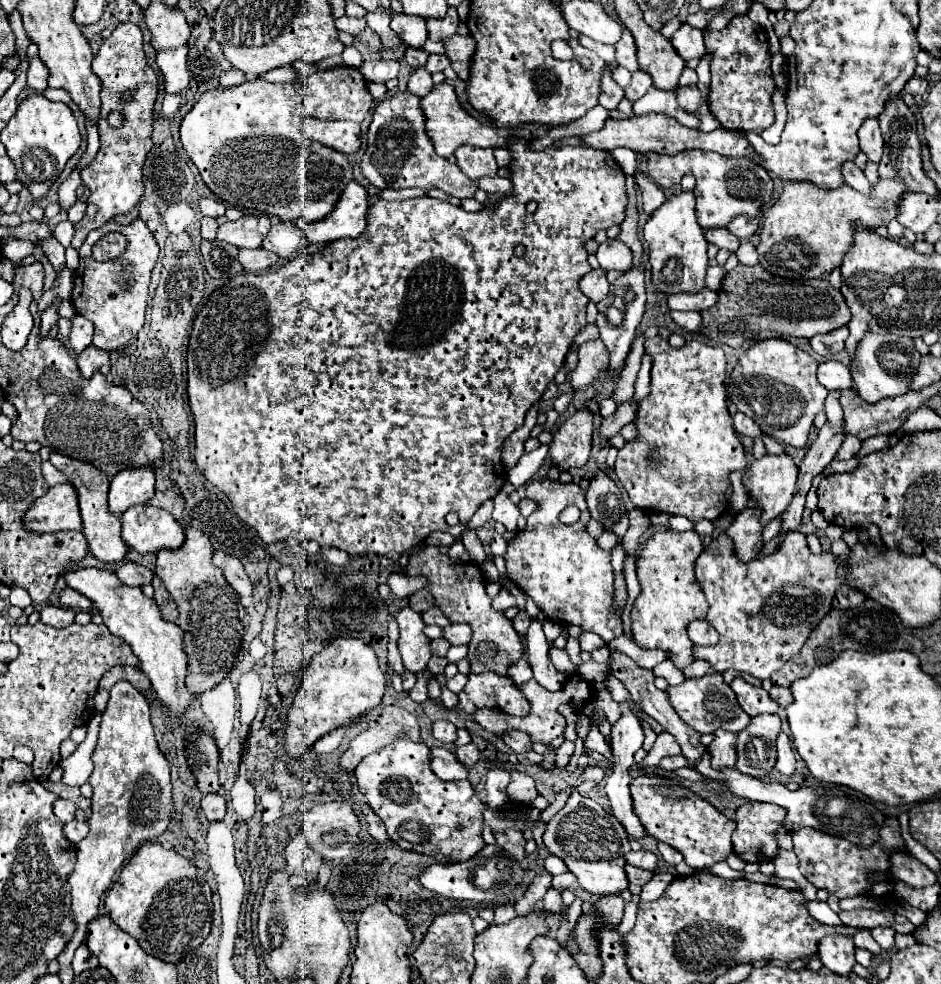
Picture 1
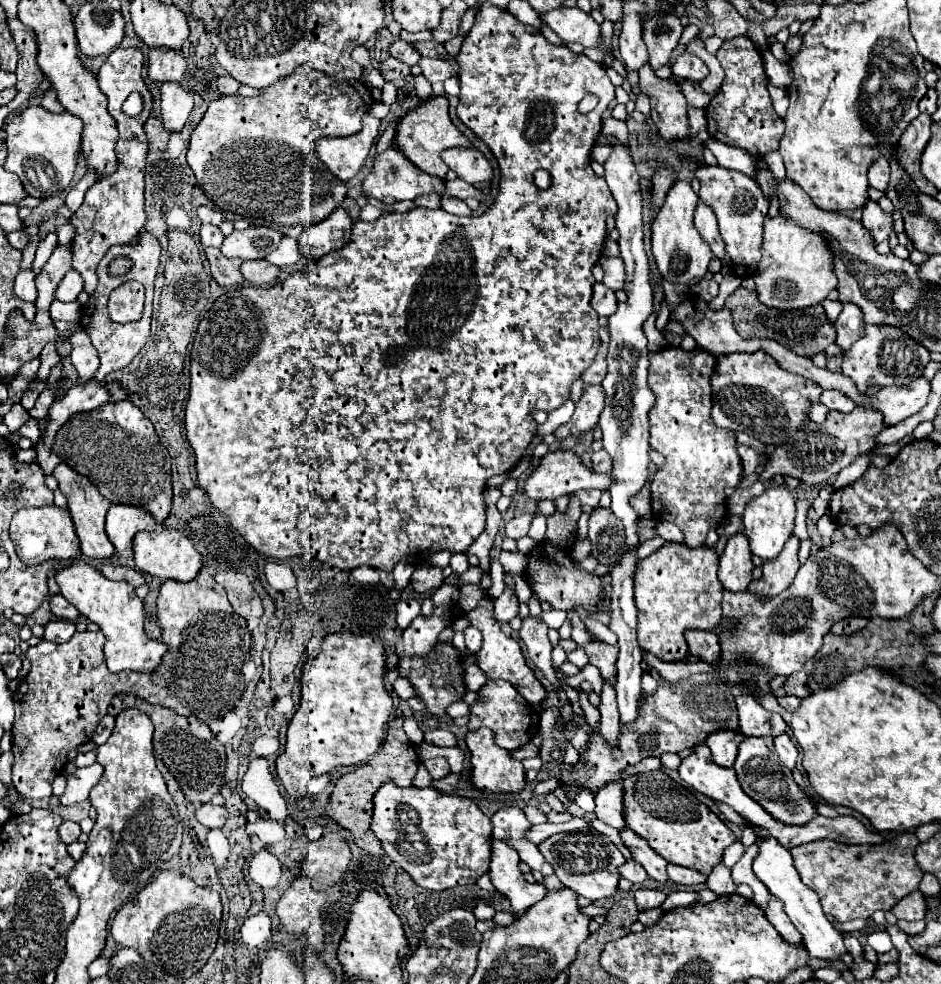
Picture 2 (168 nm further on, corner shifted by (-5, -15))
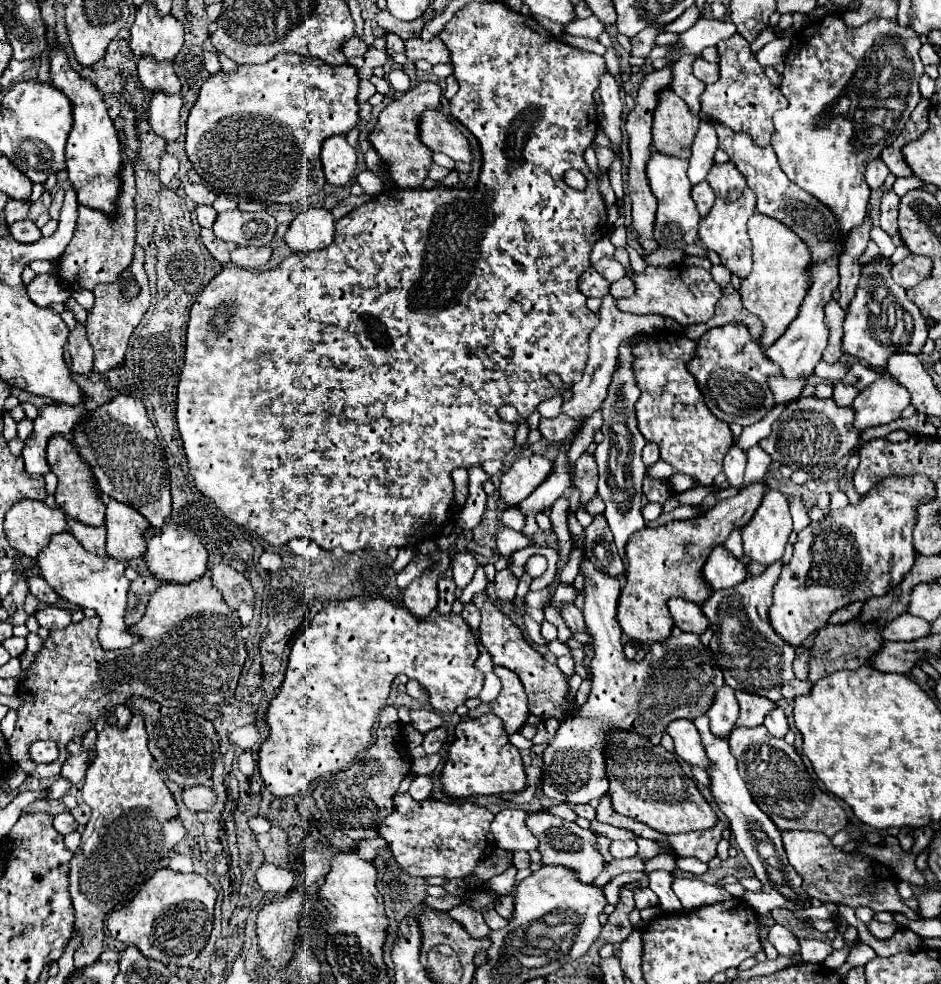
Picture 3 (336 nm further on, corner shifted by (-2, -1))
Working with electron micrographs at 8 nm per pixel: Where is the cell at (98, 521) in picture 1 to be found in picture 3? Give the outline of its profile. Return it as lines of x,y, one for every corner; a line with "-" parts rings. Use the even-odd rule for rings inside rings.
55,435
47,445
47,461
51,465
51,471
59,479
59,485
57,485
57,491
55,491
55,501
65,511
65,515
69,515
71,519
75,519
83,525
89,525
89,527
103,525
105,501
103,501
103,497
101,497
101,493
95,485
95,479
91,475
89,465
79,457
77,449
73,449
73,445
65,437

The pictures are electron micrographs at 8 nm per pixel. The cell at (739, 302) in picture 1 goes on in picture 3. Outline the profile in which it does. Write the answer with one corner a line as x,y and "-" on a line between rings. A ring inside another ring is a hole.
731,283
723,287
723,297
717,301
715,307
715,317
707,323
707,327
721,327
725,323
743,323
749,327
749,333
757,339
763,335
765,329
763,323
757,319
757,315
749,313
741,305
741,295

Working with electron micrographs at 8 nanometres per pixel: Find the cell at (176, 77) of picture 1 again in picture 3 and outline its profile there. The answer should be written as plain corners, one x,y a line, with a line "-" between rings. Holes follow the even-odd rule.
157,91
153,93
153,99
149,103
149,125
153,127
153,131
157,131
163,139
175,141
181,135
181,93
165,93
165,91

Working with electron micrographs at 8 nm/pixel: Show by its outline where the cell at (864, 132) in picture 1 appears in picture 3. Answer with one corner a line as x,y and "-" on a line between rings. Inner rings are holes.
875,157
867,163
867,171
865,171
865,179
869,183
871,189
879,189
883,185
883,181
889,175
889,167
883,163
881,157

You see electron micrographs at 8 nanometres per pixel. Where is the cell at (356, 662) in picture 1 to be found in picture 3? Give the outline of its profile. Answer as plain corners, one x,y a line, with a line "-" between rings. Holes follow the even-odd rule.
383,597
331,601
293,643
285,681
267,711
271,735
259,749
259,771
265,787
279,797
297,795
317,777
347,769
355,759
359,759
373,741
371,729
385,705
393,679
399,674
419,681
427,689
429,705
433,709
453,713
457,705
465,703
465,699
477,697
483,687
483,673
473,667
477,655
477,637
459,615
449,613
441,617
435,611
425,621
419,621
407,609
395,607

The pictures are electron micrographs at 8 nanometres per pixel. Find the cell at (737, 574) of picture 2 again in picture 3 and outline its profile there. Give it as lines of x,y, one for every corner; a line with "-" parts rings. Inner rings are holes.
717,545
717,549
711,551
705,569
703,569
705,581
717,591
717,589
727,589
733,587
747,577
747,567
743,561
739,561
729,549
723,545

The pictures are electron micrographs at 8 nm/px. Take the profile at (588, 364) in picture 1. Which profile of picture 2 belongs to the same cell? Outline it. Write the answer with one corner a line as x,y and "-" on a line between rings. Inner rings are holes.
592,385
592,387
584,387
584,393
580,397
580,401
576,403
576,411
570,419
570,423
560,425
554,431
556,439
566,439
570,435
584,435
588,431
592,431
598,423
598,417
604,409
604,391
602,385

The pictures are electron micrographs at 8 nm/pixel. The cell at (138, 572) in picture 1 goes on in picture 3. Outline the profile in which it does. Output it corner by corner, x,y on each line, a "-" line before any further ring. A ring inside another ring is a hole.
67,519
69,527
73,529
71,533
77,537
77,541
91,553
95,553
97,557
109,557
107,549
105,549
105,525
101,527
87,527
87,525
81,525
79,521
73,521
73,519

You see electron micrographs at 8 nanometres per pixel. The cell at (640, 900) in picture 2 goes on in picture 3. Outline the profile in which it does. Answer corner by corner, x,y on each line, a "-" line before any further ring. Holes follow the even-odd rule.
635,887
633,893
635,893
635,905
639,909
645,909
645,907
651,907
651,905
659,903
657,895
649,887

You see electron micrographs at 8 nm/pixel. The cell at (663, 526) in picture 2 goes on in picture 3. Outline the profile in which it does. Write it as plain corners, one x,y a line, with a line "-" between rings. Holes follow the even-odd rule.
647,503
643,507
643,519
645,521
655,521
661,513
663,513
663,505
661,503

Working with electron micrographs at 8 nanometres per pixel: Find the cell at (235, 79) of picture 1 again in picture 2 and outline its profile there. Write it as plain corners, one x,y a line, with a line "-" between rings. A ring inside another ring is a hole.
222,75
222,77
218,77
216,87
218,87
218,91
220,91
222,95
236,95
240,83
238,83
234,77
230,77
230,75

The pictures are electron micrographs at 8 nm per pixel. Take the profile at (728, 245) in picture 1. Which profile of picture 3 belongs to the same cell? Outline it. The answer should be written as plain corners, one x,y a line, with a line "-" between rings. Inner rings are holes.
701,181
701,183
693,185
691,197
693,197
695,205
697,205
699,215
701,217
707,217
709,211
711,211
711,207
713,207
713,189
709,187
709,183
707,181

